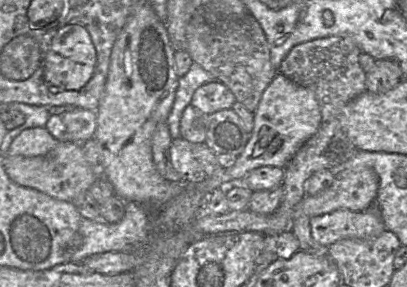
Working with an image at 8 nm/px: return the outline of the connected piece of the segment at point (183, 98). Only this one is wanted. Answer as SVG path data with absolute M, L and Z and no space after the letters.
M194 62L190 70L185 75L179 77L175 101L166 121L172 139L181 137L180 120L184 109L188 105L191 105L191 100L196 89L213 81L216 81L216 79Z

